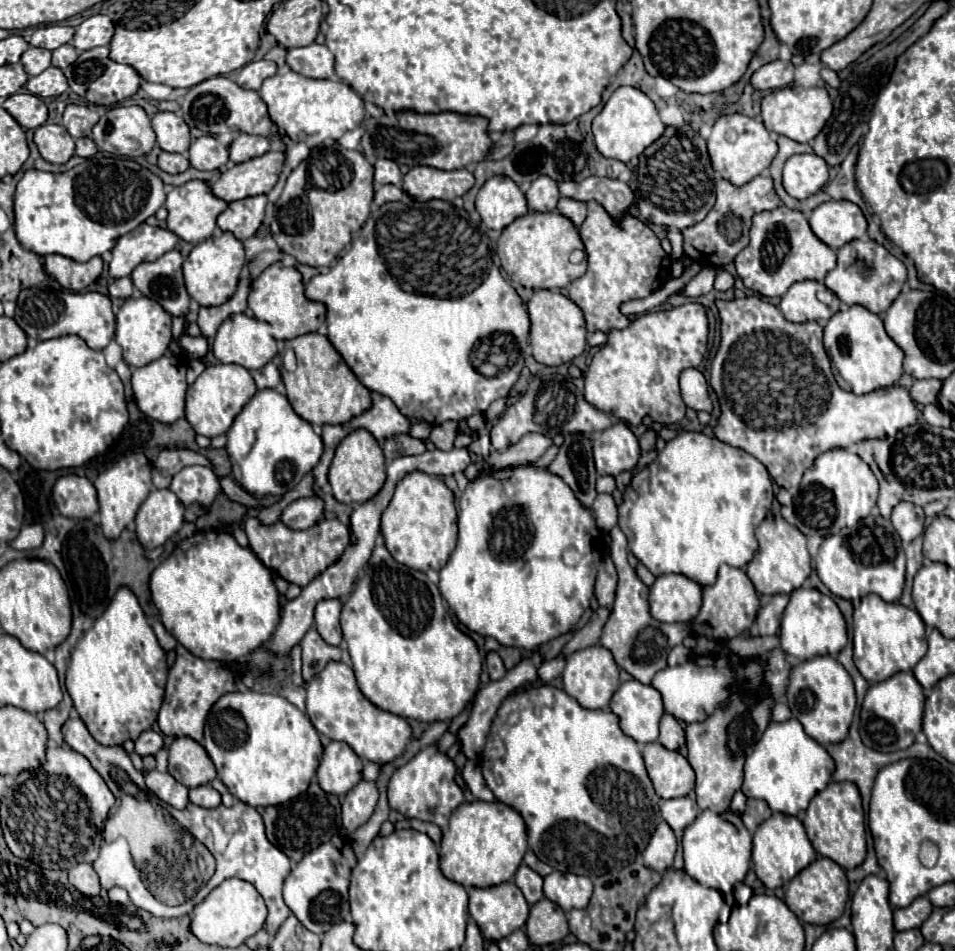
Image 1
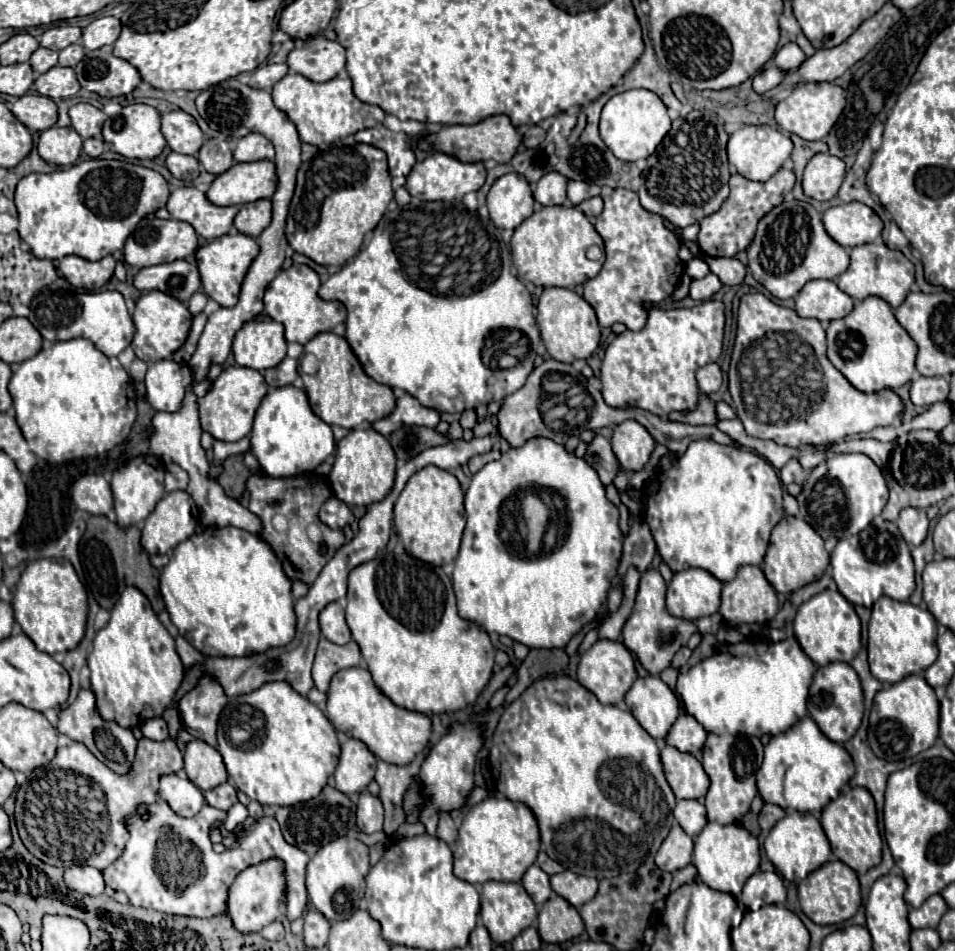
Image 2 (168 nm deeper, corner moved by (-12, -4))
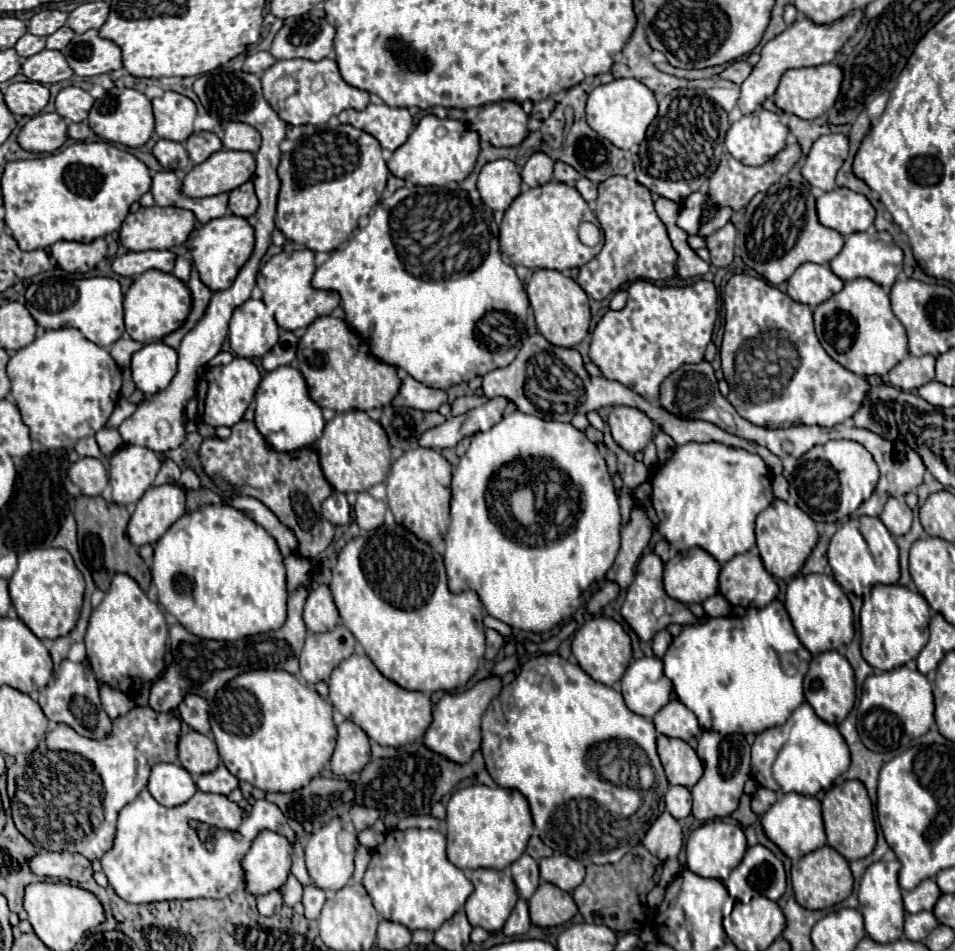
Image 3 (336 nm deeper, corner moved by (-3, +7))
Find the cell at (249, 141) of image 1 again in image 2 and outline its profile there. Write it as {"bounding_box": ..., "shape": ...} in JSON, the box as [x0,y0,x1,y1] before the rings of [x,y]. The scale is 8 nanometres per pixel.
{"bounding_box":[233,133,275,163],"shape":[[[249,133],[239,139],[237,149],[233,153],[235,161],[239,163],[249,163],[249,161],[261,161],[261,159],[273,159],[275,151],[269,139],[265,139],[259,133]]]}

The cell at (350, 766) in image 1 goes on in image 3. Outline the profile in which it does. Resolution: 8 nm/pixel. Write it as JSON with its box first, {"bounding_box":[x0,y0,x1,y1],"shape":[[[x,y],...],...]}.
{"bounding_box":[330,722,370,776],"shape":[[[342,722],[338,726],[338,742],[330,760],[330,768],[336,776],[350,776],[360,772],[370,760],[370,742],[366,732],[354,722]]]}

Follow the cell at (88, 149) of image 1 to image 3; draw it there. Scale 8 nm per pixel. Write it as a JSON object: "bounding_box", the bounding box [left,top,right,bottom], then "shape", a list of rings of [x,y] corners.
{"bounding_box":[68,122,90,142],"shape":[[[78,122],[78,124],[70,124],[68,126],[68,136],[76,142],[84,142],[90,138],[90,126],[88,122]]]}

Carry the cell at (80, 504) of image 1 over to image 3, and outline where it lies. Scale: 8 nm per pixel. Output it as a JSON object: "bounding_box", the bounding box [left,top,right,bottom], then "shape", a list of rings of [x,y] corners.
{"bounding_box":[68,458,108,496],"shape":[[[82,458],[68,470],[68,478],[76,484],[84,496],[100,496],[108,486],[108,474],[98,458]]]}

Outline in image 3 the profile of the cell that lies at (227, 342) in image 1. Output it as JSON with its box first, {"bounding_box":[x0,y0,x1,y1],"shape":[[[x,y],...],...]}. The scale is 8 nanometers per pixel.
{"bounding_box":[228,300,278,358],"shape":[[[246,300],[232,314],[228,340],[230,340],[232,352],[236,356],[242,356],[242,358],[260,358],[260,356],[264,356],[278,342],[278,324],[274,320],[274,312],[270,312],[264,306],[262,300]]]}

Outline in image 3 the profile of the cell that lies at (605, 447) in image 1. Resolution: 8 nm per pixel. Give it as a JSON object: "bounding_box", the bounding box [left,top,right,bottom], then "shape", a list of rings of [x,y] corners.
{"bounding_box":[608,406,654,454],"shape":[[[614,406],[608,416],[608,426],[616,444],[628,454],[644,450],[654,432],[654,422],[644,412],[628,406]]]}

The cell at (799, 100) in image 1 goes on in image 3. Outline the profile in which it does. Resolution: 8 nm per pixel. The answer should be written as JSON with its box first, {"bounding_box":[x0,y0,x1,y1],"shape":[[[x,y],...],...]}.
{"bounding_box":[774,64,842,120],"shape":[[[834,64],[788,70],[782,76],[780,86],[774,94],[774,104],[788,114],[800,116],[802,120],[814,120],[832,108],[832,104],[836,102],[838,92],[840,92],[840,82],[842,82],[842,70]]]}

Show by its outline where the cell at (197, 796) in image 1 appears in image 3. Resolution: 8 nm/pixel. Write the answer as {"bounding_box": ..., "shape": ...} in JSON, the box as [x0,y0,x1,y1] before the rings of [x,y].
{"bounding_box":[196,764,238,794],"shape":[[[220,764],[216,770],[198,776],[196,778],[196,786],[202,792],[214,792],[214,794],[230,794],[234,788],[238,788],[238,778],[232,776],[224,764]]]}

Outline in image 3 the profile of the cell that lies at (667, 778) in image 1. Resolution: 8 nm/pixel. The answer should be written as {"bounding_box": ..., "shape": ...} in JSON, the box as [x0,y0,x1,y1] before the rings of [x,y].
{"bounding_box":[656,734,704,788],"shape":[[[662,734],[658,736],[656,744],[658,744],[658,756],[664,766],[668,782],[672,786],[678,784],[678,786],[692,788],[704,772],[702,762],[698,754],[692,750],[692,746],[686,744],[684,740],[668,738]]]}

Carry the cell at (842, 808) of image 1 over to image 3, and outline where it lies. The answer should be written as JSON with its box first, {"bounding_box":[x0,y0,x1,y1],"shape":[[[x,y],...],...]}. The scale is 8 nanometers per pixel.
{"bounding_box":[822,780,876,862],"shape":[[[846,780],[834,788],[830,788],[822,798],[822,816],[828,836],[828,846],[840,852],[848,862],[860,860],[868,856],[876,846],[876,828],[874,814],[868,792],[860,780]]]}

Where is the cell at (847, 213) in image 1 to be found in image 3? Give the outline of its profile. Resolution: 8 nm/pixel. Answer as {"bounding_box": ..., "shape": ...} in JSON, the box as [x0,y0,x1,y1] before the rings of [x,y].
{"bounding_box":[818,188,874,236],"shape":[[[838,188],[822,194],[818,200],[818,220],[842,236],[864,232],[874,222],[874,208],[864,194],[848,188]]]}

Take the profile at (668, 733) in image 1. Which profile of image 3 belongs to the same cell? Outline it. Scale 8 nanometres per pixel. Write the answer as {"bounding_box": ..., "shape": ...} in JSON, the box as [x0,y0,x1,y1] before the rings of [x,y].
{"bounding_box":[652,700,702,742],"shape":[[[678,700],[668,702],[652,720],[654,720],[658,734],[670,736],[670,738],[680,738],[686,742],[690,742],[692,738],[696,738],[702,732],[696,716]]]}

